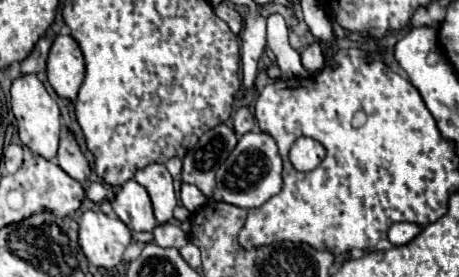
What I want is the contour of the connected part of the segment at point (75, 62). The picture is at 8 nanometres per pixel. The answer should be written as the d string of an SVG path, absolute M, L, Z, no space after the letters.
M57 36L47 58L47 78L57 96L75 100L85 78L85 60L71 36Z

